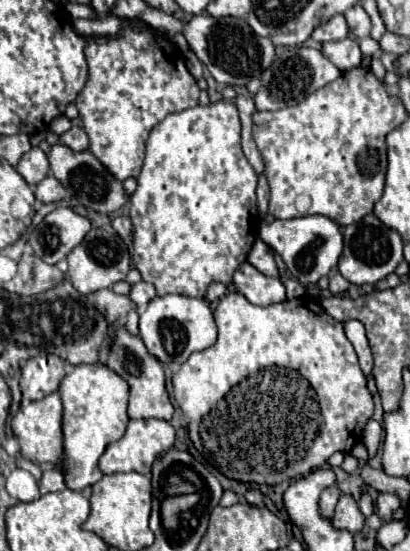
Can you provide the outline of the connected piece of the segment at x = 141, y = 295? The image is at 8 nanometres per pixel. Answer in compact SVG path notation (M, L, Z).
M141 280L139 284L135 284L135 286L131 288L131 294L129 294L129 298L131 298L139 308L147 306L149 300L153 300L155 296L157 296L155 286L149 284L149 282L143 282L143 280Z

